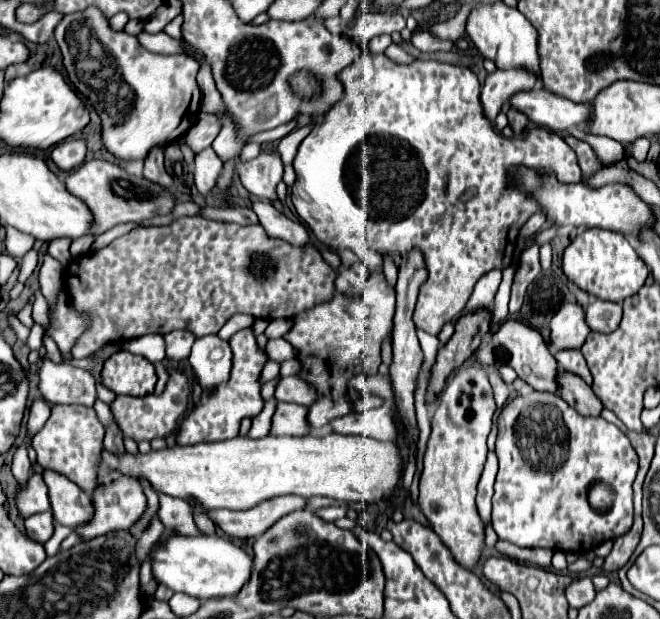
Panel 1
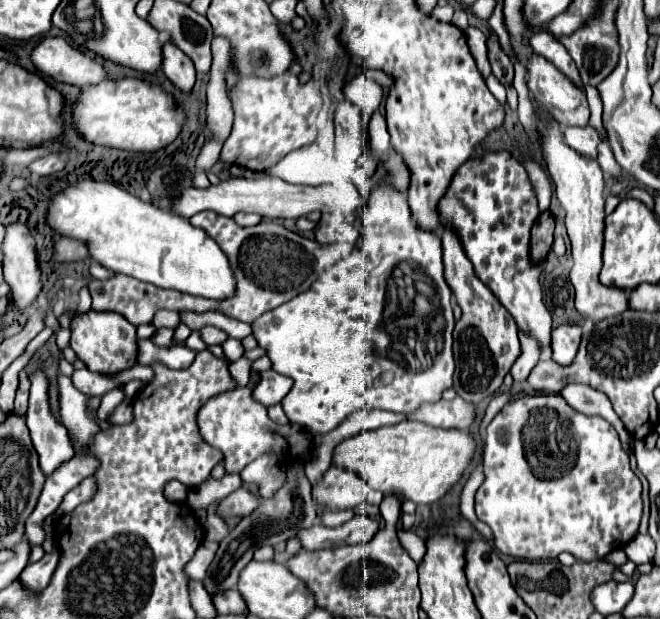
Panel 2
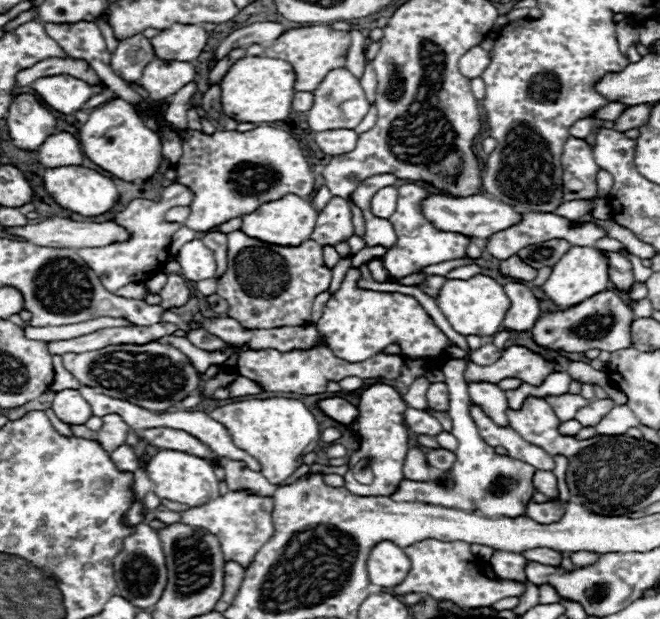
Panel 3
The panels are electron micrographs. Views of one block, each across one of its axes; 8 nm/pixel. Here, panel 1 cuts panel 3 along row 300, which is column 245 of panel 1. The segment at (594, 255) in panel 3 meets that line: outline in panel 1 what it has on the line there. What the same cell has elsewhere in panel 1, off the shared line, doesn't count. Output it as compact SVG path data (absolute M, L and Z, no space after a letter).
M170 534L150 554L152 576L158 584L168 586L174 592L184 592L194 598L216 598L236 594L252 572L252 558L226 536L180 536Z

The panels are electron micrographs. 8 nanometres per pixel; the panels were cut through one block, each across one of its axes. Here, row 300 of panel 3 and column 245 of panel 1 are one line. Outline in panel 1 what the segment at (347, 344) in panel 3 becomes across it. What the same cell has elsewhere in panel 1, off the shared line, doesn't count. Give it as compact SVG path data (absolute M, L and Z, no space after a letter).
M244 328L236 332L228 340L232 350L232 370L230 378L220 384L216 390L204 390L200 400L192 406L192 412L188 412L174 434L174 440L178 446L192 446L200 442L216 442L216 440L228 440L238 436L238 428L242 418L254 418L262 412L264 400L260 396L260 372L264 364L268 362L268 354L258 348L256 336L252 328Z

